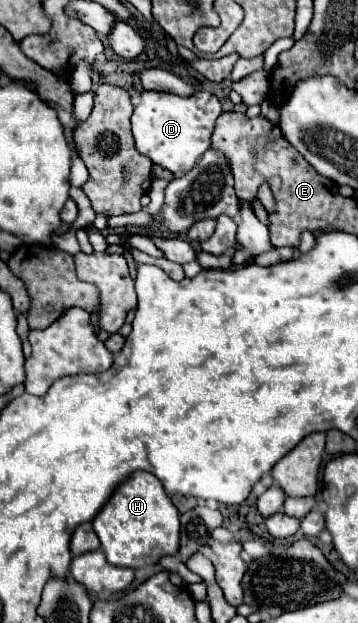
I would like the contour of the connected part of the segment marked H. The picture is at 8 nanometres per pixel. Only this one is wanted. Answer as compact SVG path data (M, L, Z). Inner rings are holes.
M138 471L134 473L134 477L130 477L130 481L126 479L114 491L106 507L98 513L98 517L94 517L92 523L84 523L76 527L70 541L70 551L74 557L78 557L82 553L96 551L102 545L108 563L116 567L140 569L148 563L158 563L162 557L156 557L156 553L174 555L178 551L178 541L180 541L178 509L172 505L158 477L146 471Z

